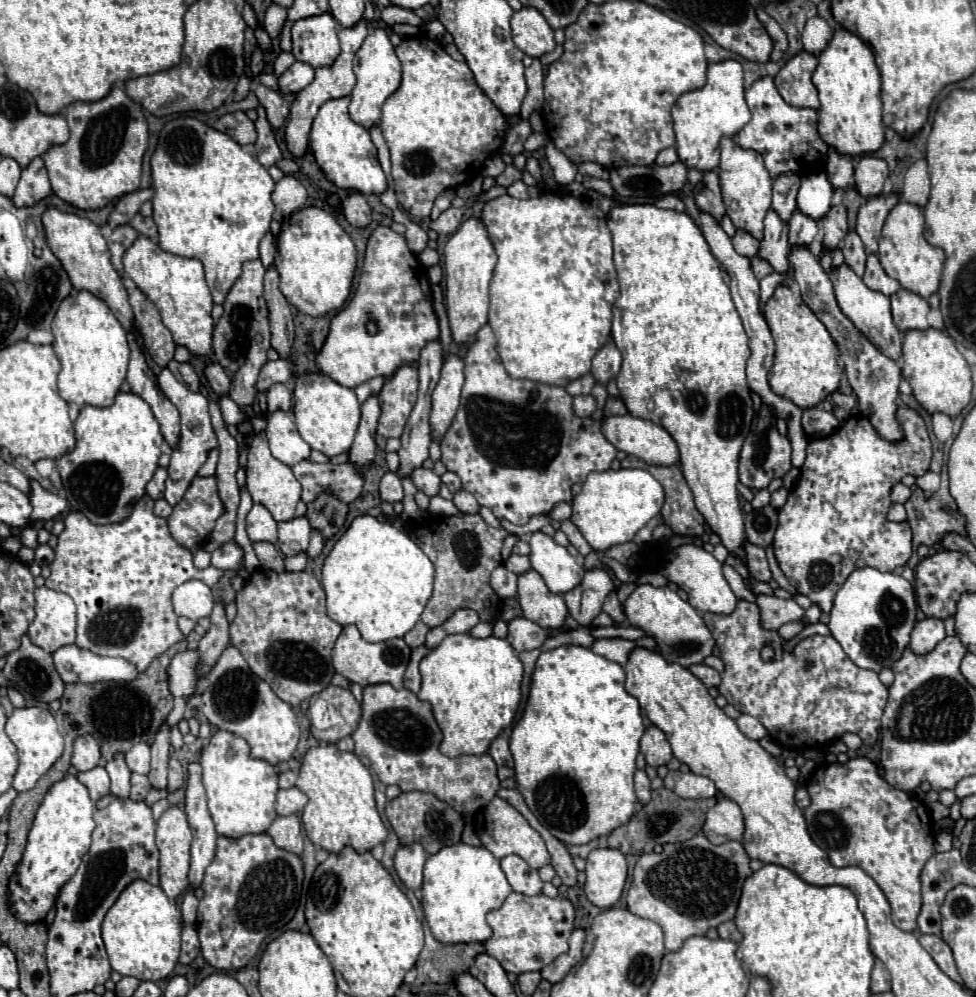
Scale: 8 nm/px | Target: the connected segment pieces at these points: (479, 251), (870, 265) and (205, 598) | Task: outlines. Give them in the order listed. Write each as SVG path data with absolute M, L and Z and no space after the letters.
M466 219L458 231L450 237L444 247L446 265L446 311L452 337L458 343L470 343L476 331L486 323L488 317L488 285L496 265L496 251L490 243L490 235L482 219Z
M868 255L868 261L866 261L866 271L864 271L864 283L874 289L874 291L880 291L884 295L892 295L894 291L900 289L900 283L892 277L886 275L886 271L882 269L880 261L878 261L878 255Z
M192 579L174 589L172 603L176 615L184 615L192 621L198 621L200 617L208 617L212 613L214 597L206 583Z

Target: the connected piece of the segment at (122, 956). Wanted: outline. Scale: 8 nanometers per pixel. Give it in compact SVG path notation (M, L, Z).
M142 879L132 881L102 921L102 941L112 969L140 981L166 979L178 963L182 925L178 903L168 899L158 885Z

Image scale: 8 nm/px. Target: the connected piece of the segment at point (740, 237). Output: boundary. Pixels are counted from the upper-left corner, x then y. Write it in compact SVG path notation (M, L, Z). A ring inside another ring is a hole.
M738 229L736 235L732 237L732 245L734 249L740 253L740 255L746 255L746 257L754 257L758 253L758 247L760 247L760 241L754 239L748 231L742 231Z

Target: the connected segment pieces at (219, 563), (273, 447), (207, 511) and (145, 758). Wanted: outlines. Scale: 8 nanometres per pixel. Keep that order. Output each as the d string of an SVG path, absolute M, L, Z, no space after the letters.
M236 541L224 543L222 547L218 547L218 549L212 553L212 565L218 567L218 569L236 571L236 569L240 567L242 559L244 559L244 549L242 549Z
M274 411L268 417L266 425L266 437L270 441L270 451L272 455L286 463L286 465L296 465L298 461L308 459L310 455L310 445L300 437L296 431L296 425L286 411Z
M196 475L196 477L192 479L188 491L184 493L182 501L174 505L174 511L172 511L172 515L168 517L168 527L170 527L172 537L174 537L180 545L184 545L184 547L190 549L190 551L196 551L198 547L202 547L202 545L208 541L208 537L210 537L212 529L214 529L214 523L216 523L216 519L218 519L222 513L224 513L224 505L222 505L220 495L218 495L216 475L212 475L212 477L198 477L198 475Z
M138 743L126 753L126 763L134 773L148 773L150 771L150 745Z

